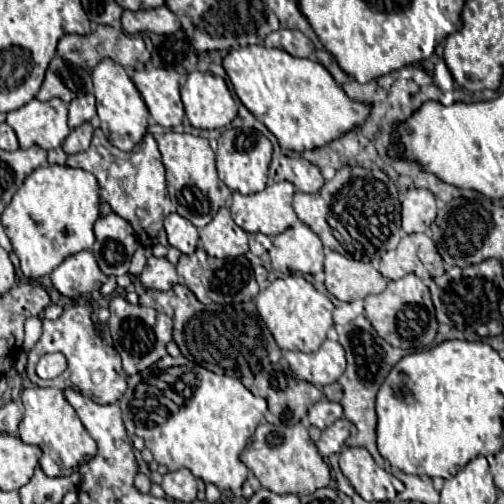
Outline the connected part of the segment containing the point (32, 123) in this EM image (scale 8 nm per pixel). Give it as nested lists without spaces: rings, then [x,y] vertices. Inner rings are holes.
[[[32,99],[24,107],[20,107],[16,111],[10,111],[8,119],[6,119],[6,123],[16,131],[20,149],[30,149],[30,147],[38,145],[44,151],[56,149],[56,147],[60,147],[64,143],[64,139],[70,133],[66,121],[68,121],[68,105],[64,101],[60,101],[60,99],[52,99],[52,101],[46,101],[46,103],[42,103],[38,99]]]

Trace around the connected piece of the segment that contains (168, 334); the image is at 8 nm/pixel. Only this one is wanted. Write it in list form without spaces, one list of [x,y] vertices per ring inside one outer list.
[[[124,297],[110,299],[110,319],[108,331],[112,337],[112,345],[122,357],[122,367],[126,375],[136,375],[148,367],[152,367],[158,359],[166,355],[166,345],[172,341],[172,319],[164,313],[158,313],[152,307],[130,305]]]

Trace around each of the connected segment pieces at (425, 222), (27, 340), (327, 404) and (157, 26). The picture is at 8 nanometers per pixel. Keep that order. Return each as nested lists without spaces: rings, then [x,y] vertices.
[[[410,189],[402,199],[402,229],[420,233],[430,227],[436,217],[436,197],[428,189]]]
[[[30,317],[30,319],[26,321],[26,337],[24,337],[24,345],[22,345],[22,349],[24,349],[26,353],[36,345],[40,333],[42,333],[42,321],[40,321],[38,317]]]
[[[322,399],[308,409],[308,421],[310,421],[310,425],[314,425],[318,429],[326,429],[328,425],[332,425],[340,417],[342,417],[340,405],[332,403],[328,399]]]
[[[166,5],[156,9],[142,9],[142,11],[124,11],[122,27],[126,33],[138,31],[152,31],[152,33],[176,33],[182,29],[176,13],[172,13]]]

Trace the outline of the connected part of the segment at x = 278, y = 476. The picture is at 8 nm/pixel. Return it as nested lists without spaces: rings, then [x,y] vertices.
[[[302,423],[294,425],[258,425],[256,433],[240,453],[240,461],[258,477],[264,489],[278,495],[310,495],[330,483],[330,469],[320,457],[308,429]]]

